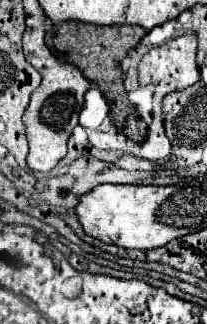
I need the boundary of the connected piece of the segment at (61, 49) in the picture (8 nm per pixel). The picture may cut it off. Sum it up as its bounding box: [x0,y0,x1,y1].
[46,21,146,141]

